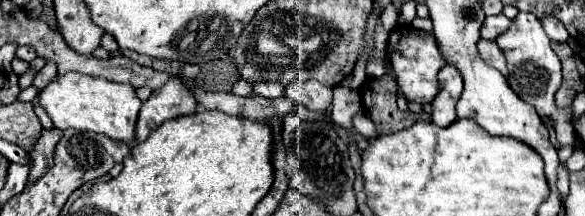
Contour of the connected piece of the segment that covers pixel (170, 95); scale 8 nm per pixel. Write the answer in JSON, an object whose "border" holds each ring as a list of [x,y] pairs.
{"border":[[[171,78],[159,90],[155,90],[147,102],[143,102],[137,120],[137,142],[143,142],[165,120],[187,116],[195,110],[197,100],[193,98],[193,90],[189,90],[181,78]]]}

